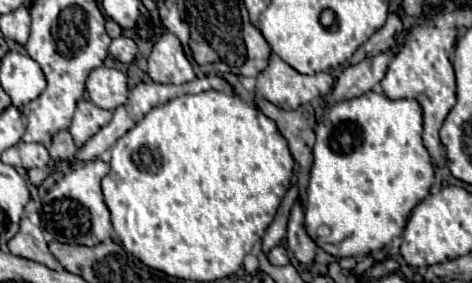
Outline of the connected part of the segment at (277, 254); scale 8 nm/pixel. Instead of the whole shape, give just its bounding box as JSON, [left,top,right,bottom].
[268,246,290,266]

